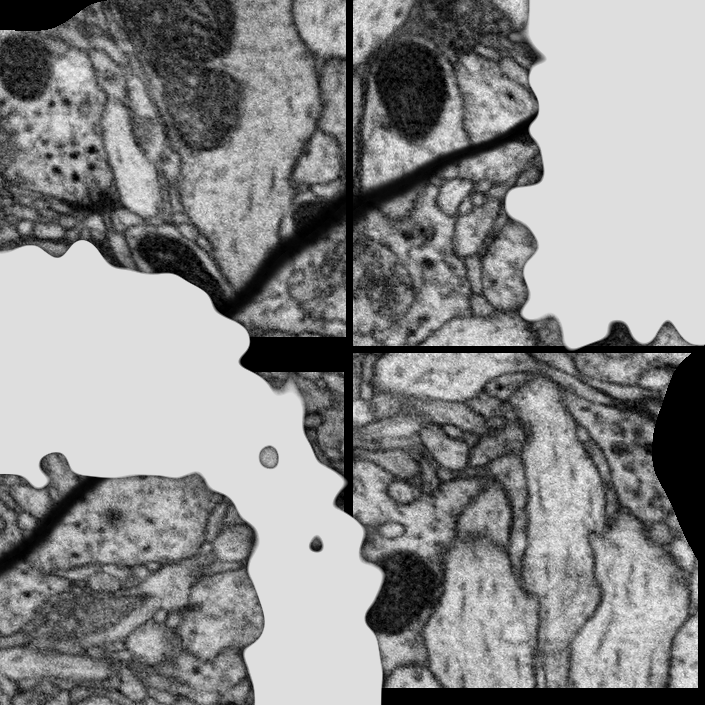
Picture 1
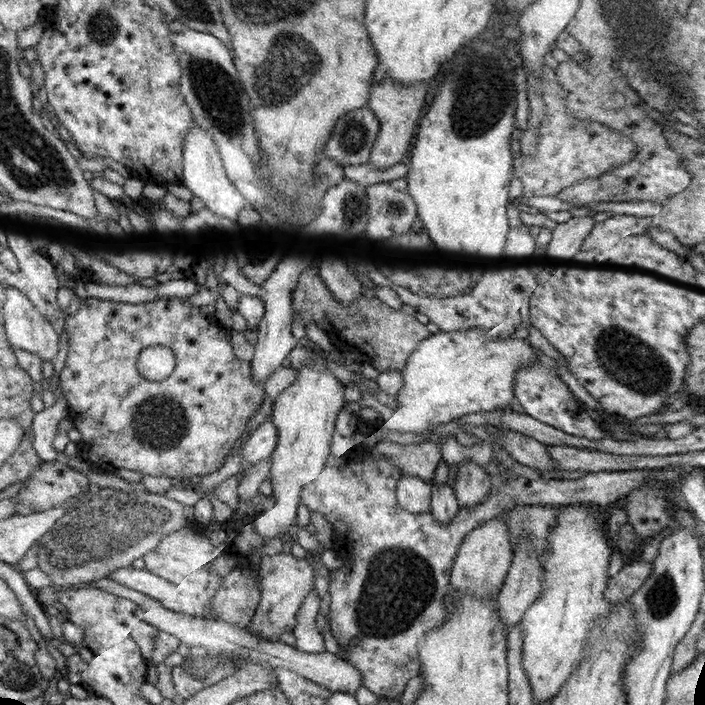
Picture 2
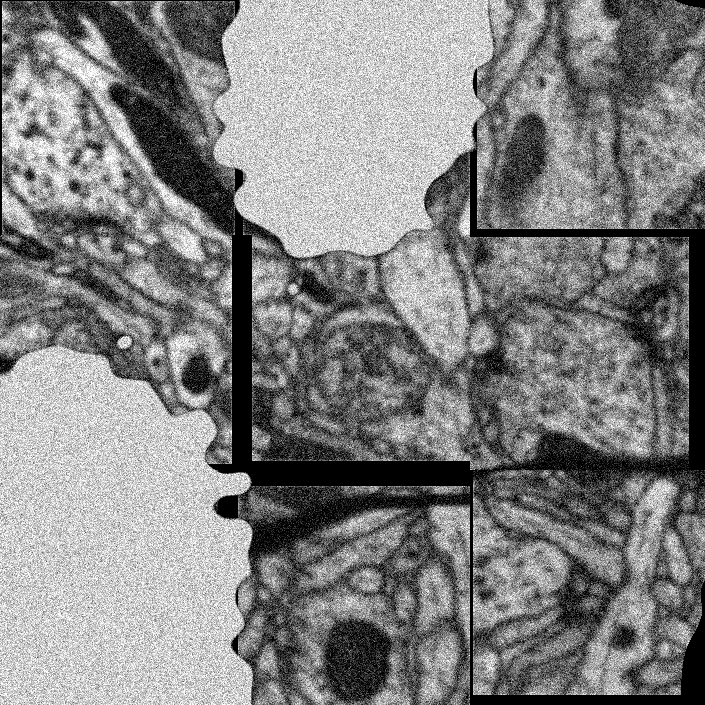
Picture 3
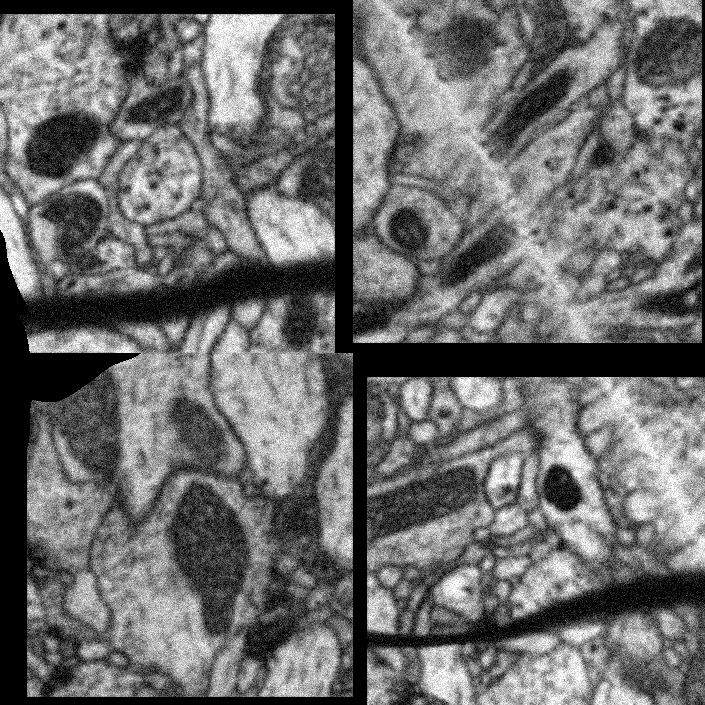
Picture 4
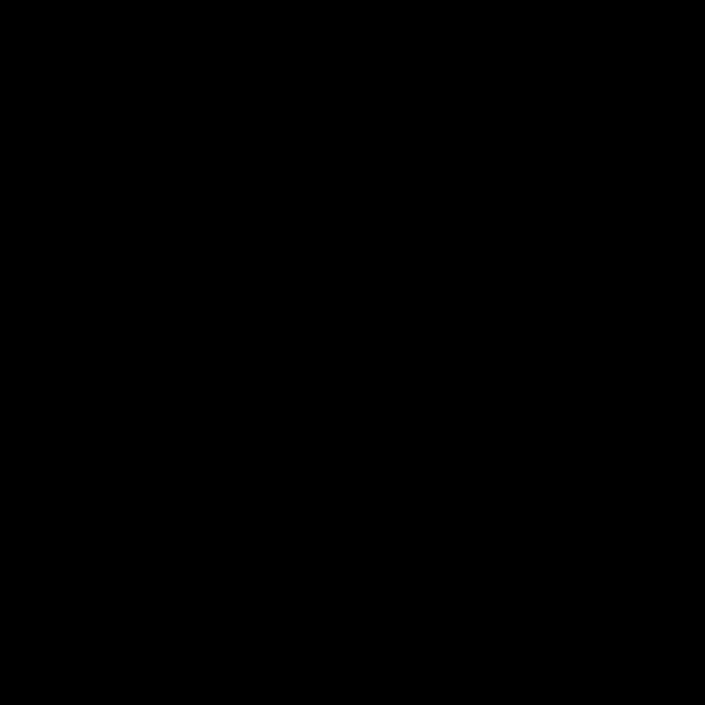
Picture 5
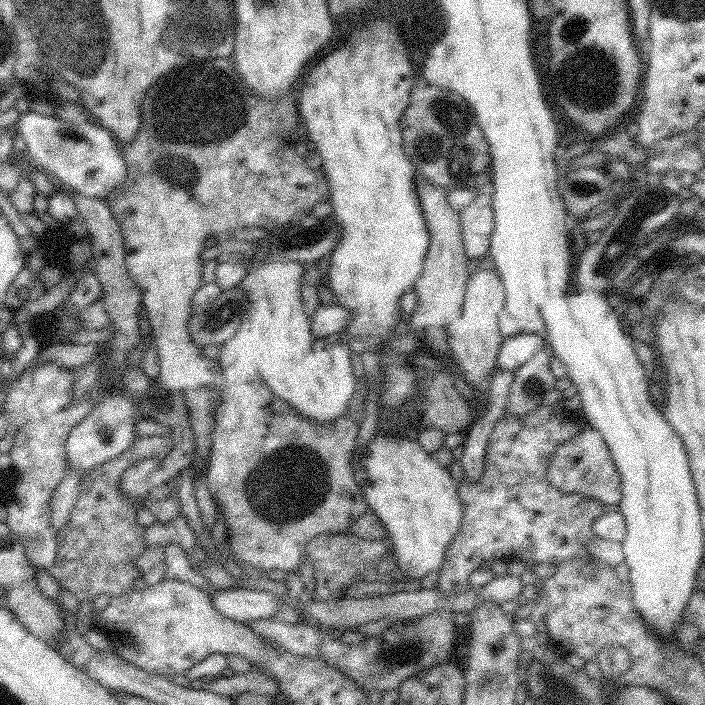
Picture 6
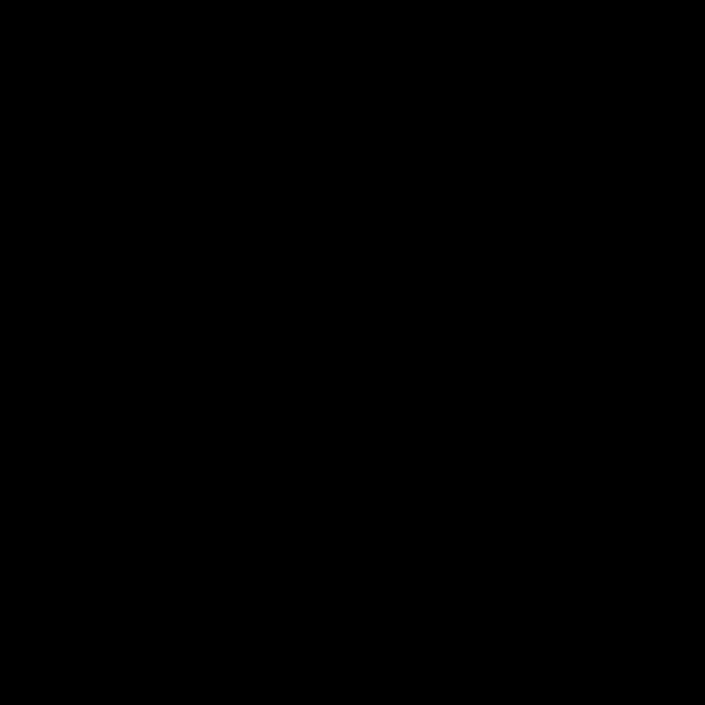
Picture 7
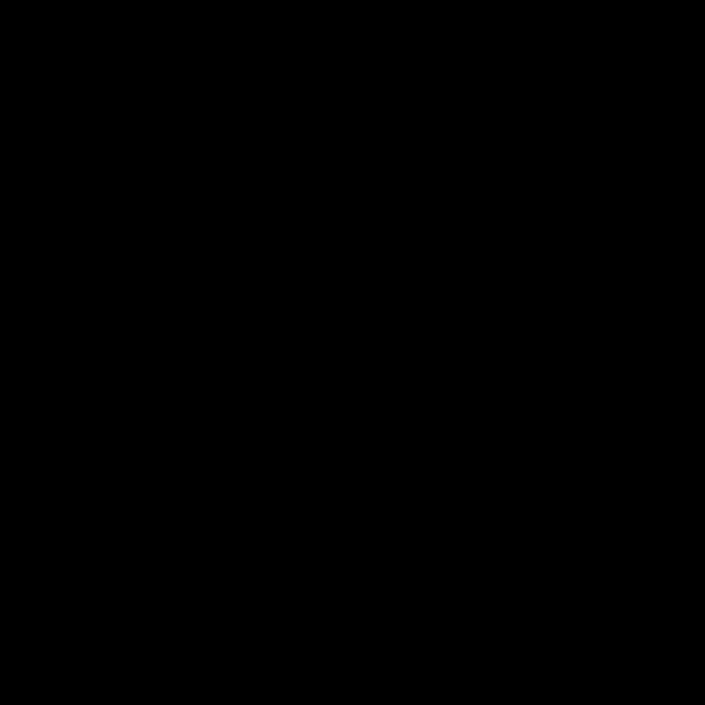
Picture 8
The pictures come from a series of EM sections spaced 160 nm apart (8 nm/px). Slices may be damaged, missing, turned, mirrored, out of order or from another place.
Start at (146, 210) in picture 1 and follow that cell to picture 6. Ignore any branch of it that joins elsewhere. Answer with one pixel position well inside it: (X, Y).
(478, 222)

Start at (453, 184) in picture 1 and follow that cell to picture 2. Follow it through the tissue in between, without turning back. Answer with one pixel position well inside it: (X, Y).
(520, 246)

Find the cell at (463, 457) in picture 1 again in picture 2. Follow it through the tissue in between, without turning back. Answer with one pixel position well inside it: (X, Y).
(470, 484)

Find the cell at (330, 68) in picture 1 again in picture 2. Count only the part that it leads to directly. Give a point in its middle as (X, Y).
(397, 108)

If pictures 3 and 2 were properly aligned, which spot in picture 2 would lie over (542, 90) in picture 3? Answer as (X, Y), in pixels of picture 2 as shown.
(597, 21)

